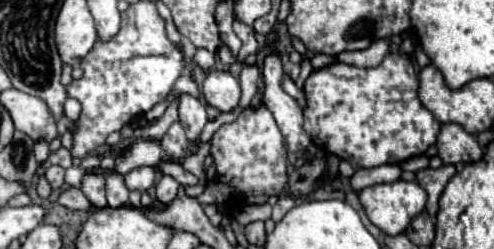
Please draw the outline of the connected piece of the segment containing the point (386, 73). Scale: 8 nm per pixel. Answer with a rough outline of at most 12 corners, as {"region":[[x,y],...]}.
{"region":[[400,55],[304,81],[304,129],[354,169],[436,143]]}

